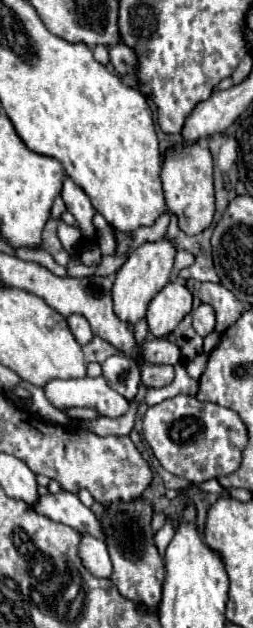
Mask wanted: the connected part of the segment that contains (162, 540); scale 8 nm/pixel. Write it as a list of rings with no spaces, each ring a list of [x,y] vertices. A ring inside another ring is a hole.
[[[169,518],[166,520],[164,526],[156,533],[154,538],[158,552],[161,556],[164,556],[165,550],[169,545],[169,542],[172,540],[174,533],[173,521]]]

